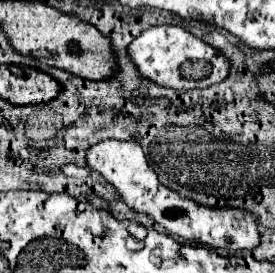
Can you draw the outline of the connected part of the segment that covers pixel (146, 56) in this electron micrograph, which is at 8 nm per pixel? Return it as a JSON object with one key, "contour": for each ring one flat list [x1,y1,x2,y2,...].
{"contour":[[150,27,136,37,128,47,130,57,136,61,140,73,150,81,172,89,204,89,220,83,230,73,230,59,216,51,212,45,200,41,182,27]]}

